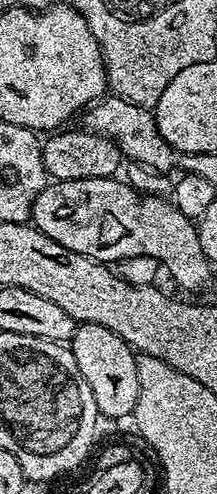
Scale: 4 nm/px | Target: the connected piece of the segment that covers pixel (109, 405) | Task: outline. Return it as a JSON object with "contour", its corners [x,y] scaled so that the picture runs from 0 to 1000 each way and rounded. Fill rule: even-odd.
{"contour":[[[438,650],[355,660],[323,688],[323,709],[378,763],[433,796],[447,834],[498,848],[571,848],[613,838],[636,812],[636,747],[613,704],[562,682]]]}

